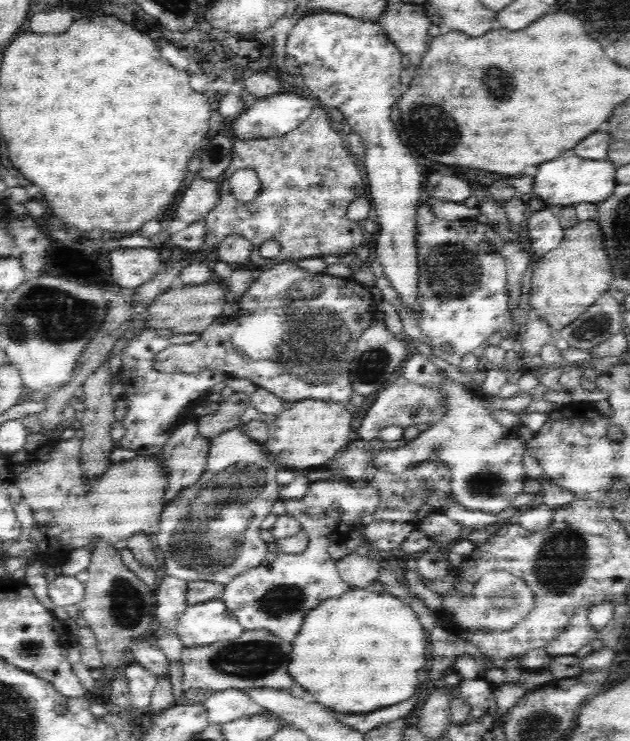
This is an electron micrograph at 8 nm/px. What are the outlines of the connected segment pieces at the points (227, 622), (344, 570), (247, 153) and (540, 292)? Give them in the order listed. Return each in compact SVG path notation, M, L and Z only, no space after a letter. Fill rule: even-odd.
M222 599L187 606L179 616L175 630L185 646L230 641L244 632Z
M348 552L336 561L336 568L342 580L351 588L366 588L378 580L383 563L374 554L360 556Z
M323 106L316 107L312 114L304 121L300 126L297 126L292 132L284 134L284 136L270 136L270 138L234 138L233 139L233 154L228 165L228 168L222 173L222 176L218 179L220 202L216 205L205 218L205 225L207 228L207 235L205 238L204 254L210 252L218 252L218 248L226 242L225 238L230 235L238 235L250 242L253 247L253 255L251 256L251 267L261 268L262 270L270 269L272 266L282 264L282 262L298 263L301 260L309 258L322 258L325 256L336 255L343 256L349 254L354 249L362 248L362 236L364 236L365 230L362 223L353 222L347 217L347 208L358 198L360 195L364 195L366 188L368 187L367 181L364 179L362 168L360 168L356 157L350 154L348 146L346 145L345 133L342 129L338 128L330 117L329 111ZM240 169L250 169L256 172L258 177L258 183L260 183L260 192L256 194L256 198L252 198L250 202L240 202L233 194L229 185L229 178ZM276 241L280 245L280 254L274 258L263 258L259 255L260 248L264 242Z
M598 219L578 221L574 226L565 230L562 243L555 250L548 252L544 258L534 262L529 303L536 316L550 323L554 334L570 322L577 320L590 306L593 306L602 294L614 292L614 288L612 288L614 286L614 280L612 280L614 272L608 264L608 254L602 244L606 244L606 242Z

